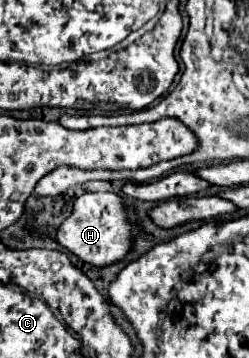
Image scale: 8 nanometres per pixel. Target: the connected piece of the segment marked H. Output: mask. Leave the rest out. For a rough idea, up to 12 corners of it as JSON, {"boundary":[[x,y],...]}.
{"boundary":[[85,193],[57,229],[81,261],[107,267],[133,249],[117,193]]}

